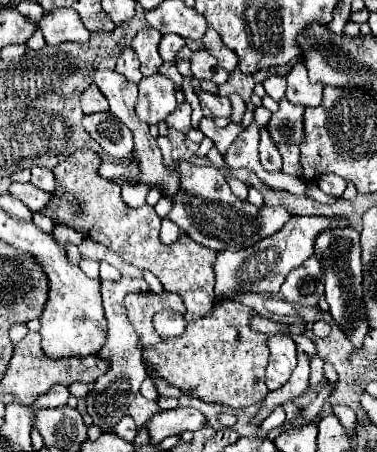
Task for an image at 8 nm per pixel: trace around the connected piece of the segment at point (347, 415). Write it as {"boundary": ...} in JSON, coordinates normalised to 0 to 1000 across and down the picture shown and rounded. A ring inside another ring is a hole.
{"boundary":[[[886,894],[886,916],[897,920],[897,929],[902,929],[902,938],[912,942],[912,951],[918,951],[928,965],[939,965],[939,951],[944,951],[944,938],[950,938],[950,925],[944,925],[939,907],[928,907],[923,898],[897,898],[897,894]]]}

